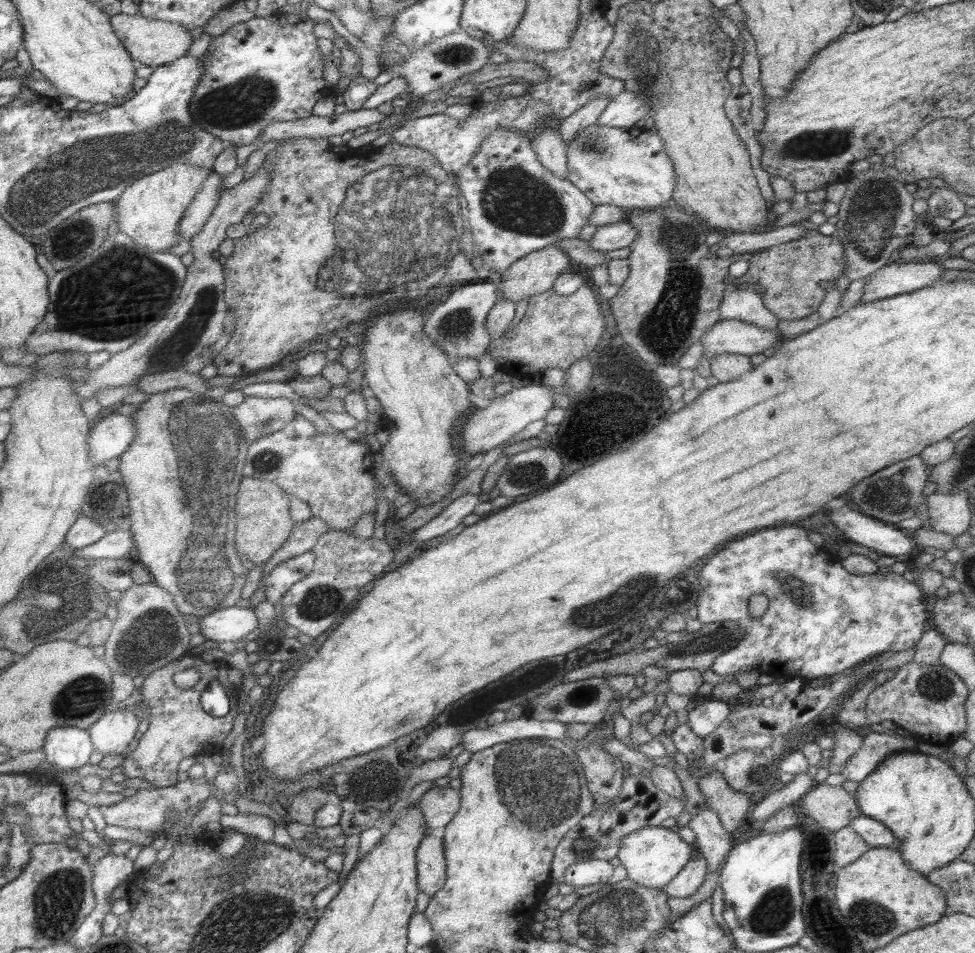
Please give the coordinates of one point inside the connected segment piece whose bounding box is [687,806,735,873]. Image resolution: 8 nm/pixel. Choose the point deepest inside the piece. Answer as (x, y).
(712, 839)

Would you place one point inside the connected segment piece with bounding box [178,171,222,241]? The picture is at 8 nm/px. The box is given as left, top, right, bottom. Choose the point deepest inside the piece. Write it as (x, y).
(194, 219)

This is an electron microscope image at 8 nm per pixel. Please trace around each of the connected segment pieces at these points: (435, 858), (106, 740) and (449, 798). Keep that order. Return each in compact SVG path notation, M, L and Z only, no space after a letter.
M429 832L416 849L416 860L419 890L433 896L445 885L447 879L443 838Z
M123 709L105 713L88 729L94 751L102 753L104 757L112 754L121 755L135 744L140 720L134 711Z
M449 785L431 788L415 804L422 812L428 830L446 827L454 819L460 805L459 790Z

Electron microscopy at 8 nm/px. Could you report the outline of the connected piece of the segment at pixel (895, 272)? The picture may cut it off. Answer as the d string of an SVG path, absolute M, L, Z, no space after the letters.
M927 259L924 263L919 260L912 261L891 261L889 265L876 270L870 274L870 280L863 286L863 295L861 298L862 303L877 301L883 298L890 298L898 296L898 294L906 294L914 292L914 290L923 289L925 286L932 286L938 284L942 280L942 273L945 269L934 262L928 262Z

